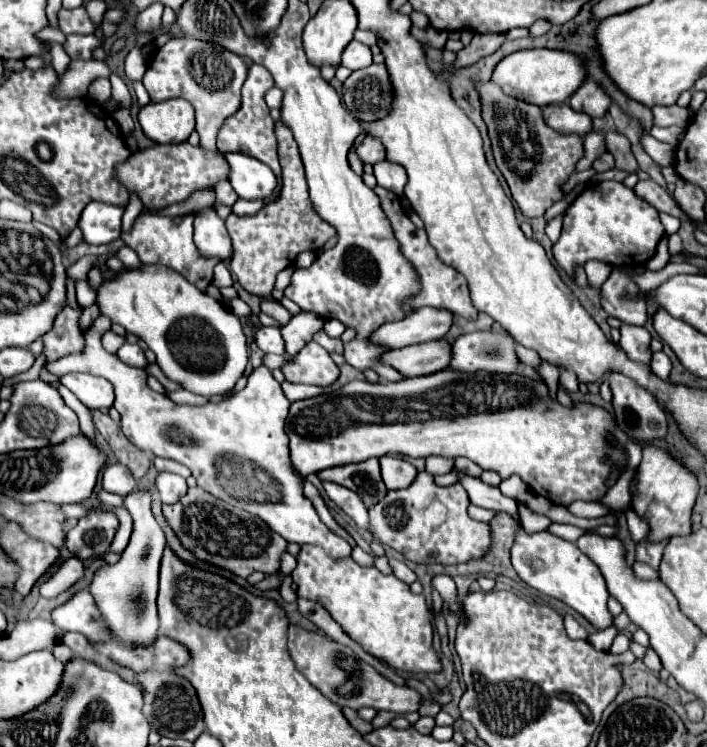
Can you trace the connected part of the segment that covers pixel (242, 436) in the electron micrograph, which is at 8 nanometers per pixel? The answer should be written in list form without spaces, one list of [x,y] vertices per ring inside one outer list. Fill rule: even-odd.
[[[99,315],[85,331],[85,351],[81,355],[65,355],[65,359],[47,363],[45,369],[55,377],[79,371],[105,377],[115,387],[115,409],[121,413],[123,433],[135,447],[189,467],[201,489],[261,517],[285,541],[321,545],[333,559],[351,557],[351,545],[323,525],[315,507],[303,495],[303,477],[291,467],[287,435],[283,431],[289,401],[265,365],[253,369],[247,377],[247,387],[227,401],[203,407],[177,405],[163,393],[149,389],[143,369],[125,365],[117,355],[101,347],[101,333],[97,331],[107,331],[109,327],[109,319]],[[177,439],[187,441],[177,443]]]

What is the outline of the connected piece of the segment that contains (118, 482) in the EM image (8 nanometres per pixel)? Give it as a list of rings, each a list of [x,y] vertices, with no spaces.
[[[111,463],[105,467],[105,473],[103,473],[103,489],[125,497],[129,495],[129,491],[137,489],[137,483],[125,465]]]

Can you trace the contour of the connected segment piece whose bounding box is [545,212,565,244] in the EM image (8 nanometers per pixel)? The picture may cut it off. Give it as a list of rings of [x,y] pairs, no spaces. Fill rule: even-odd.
[[[565,212],[553,218],[551,221],[548,222],[545,228],[545,232],[553,244],[556,243],[560,237],[564,214]]]

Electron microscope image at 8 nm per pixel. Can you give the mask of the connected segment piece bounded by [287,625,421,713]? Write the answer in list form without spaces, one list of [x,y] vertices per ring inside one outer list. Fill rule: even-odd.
[[[289,625],[287,645],[295,667],[337,707],[373,707],[377,711],[385,709],[393,713],[413,713],[421,705],[421,695],[415,689],[391,683],[381,673],[377,673],[369,663],[365,663],[351,647],[331,641],[329,637],[317,631],[309,631],[299,625]]]

